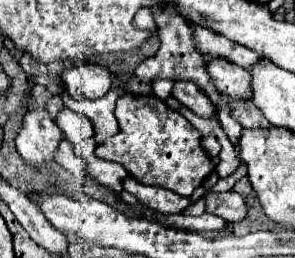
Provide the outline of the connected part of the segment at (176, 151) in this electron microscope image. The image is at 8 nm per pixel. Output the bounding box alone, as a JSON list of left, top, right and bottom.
[96,93,214,197]

